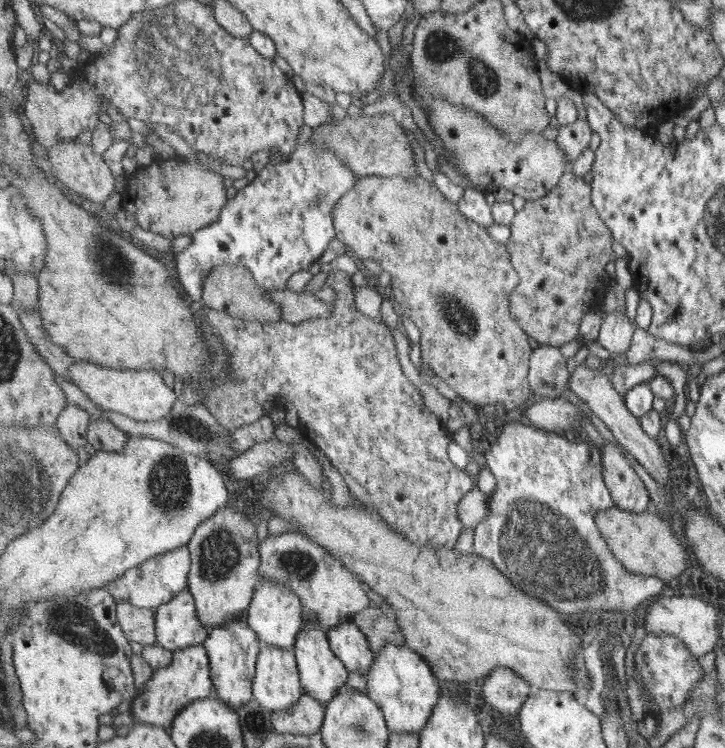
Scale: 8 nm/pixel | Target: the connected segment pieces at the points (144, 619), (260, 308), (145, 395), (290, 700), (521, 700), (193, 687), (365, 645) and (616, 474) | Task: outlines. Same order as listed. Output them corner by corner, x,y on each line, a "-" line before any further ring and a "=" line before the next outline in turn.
116,600
116,602
118,619
125,636
143,647
157,644
155,610
135,607
129,600
=
220,264
213,267
213,272
209,273
209,277
205,277
205,290
203,304
219,312
225,311
227,314
241,319
255,320
263,319
265,321
283,321
283,310
277,302
273,302
269,291
265,290
259,282
251,274
248,268
241,265
=
75,361
68,378
95,405
105,410
119,412
135,421
161,420
173,410
174,405
180,400
175,394
175,390
165,384
163,376
156,370
123,370
89,363
88,361
=
262,645
256,664
256,677
253,686
255,706
267,708
269,712
289,709
291,705
297,704
305,692
300,681
300,670
294,651
281,649
277,645
=
509,667
495,669
482,685
484,700
505,717
519,714
532,691
531,683
=
204,645
190,646
174,652
171,665
157,670
144,684
143,690
131,702
135,723
147,723
171,729
175,717
193,701
213,696
215,686
210,674
210,658
=
340,623
329,628
328,637
333,652
345,663
349,672
369,674
369,669
376,660
376,653
357,623
=
605,439
599,450
604,455
605,482
612,491
615,506
634,513
650,510
652,502
649,492
637,470
633,468
631,460
623,454
623,449
614,441

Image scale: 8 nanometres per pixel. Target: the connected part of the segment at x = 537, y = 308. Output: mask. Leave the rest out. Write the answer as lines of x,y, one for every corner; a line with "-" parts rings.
568,171
563,174
563,178
559,180
559,184
547,196
539,199
526,200
524,207
517,211
514,222
510,226
511,235
505,242
509,248
509,254
512,255
513,266
516,267
517,272
521,276
521,282
517,288
513,290
512,304
510,310
512,316
517,319
520,326
528,331
528,337
536,340
540,345
551,345
560,347
572,340
576,340
579,336
579,328
581,328
581,320
583,315
589,312
589,306
593,302
593,296
597,290
601,290
601,286
605,288
605,284
613,284
613,277
608,273
608,264
614,260
613,254
613,231
605,224
604,218
601,217
597,207
593,204
592,199
592,185
586,184
582,177
576,176
573,171

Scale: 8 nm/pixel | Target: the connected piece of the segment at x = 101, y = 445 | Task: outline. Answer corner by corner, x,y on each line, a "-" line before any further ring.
106,418
91,420
87,431
89,443
96,451
121,451
129,441
129,434
120,430

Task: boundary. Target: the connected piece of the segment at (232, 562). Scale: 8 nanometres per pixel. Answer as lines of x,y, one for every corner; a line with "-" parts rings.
237,499
197,527
188,544
192,569
187,590
196,599
198,615
205,627
213,629
233,619
245,618
260,582
260,546
257,526

